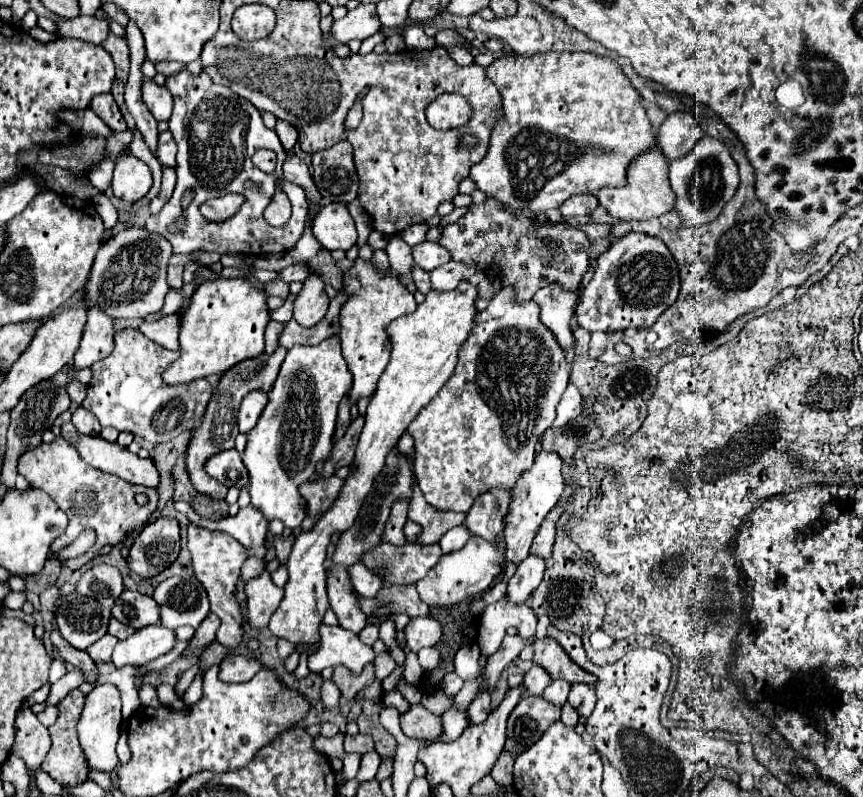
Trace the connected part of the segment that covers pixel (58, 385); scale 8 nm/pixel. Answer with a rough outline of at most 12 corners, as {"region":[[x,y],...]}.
{"region":[[67,365],[11,409],[1,481],[15,487],[19,457],[69,409],[67,385],[91,369]]}

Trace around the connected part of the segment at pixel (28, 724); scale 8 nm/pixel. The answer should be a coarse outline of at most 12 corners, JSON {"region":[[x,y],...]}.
{"region":[[29,705],[19,711],[13,753],[39,769],[51,747],[49,731]]}

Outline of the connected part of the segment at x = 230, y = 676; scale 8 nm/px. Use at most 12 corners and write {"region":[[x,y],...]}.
{"region":[[231,653],[219,663],[225,683],[249,681],[263,665]]}

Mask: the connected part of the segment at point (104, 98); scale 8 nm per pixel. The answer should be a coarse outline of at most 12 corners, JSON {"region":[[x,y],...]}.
{"region":[[111,93],[95,95],[89,109],[115,129],[127,123]]}

